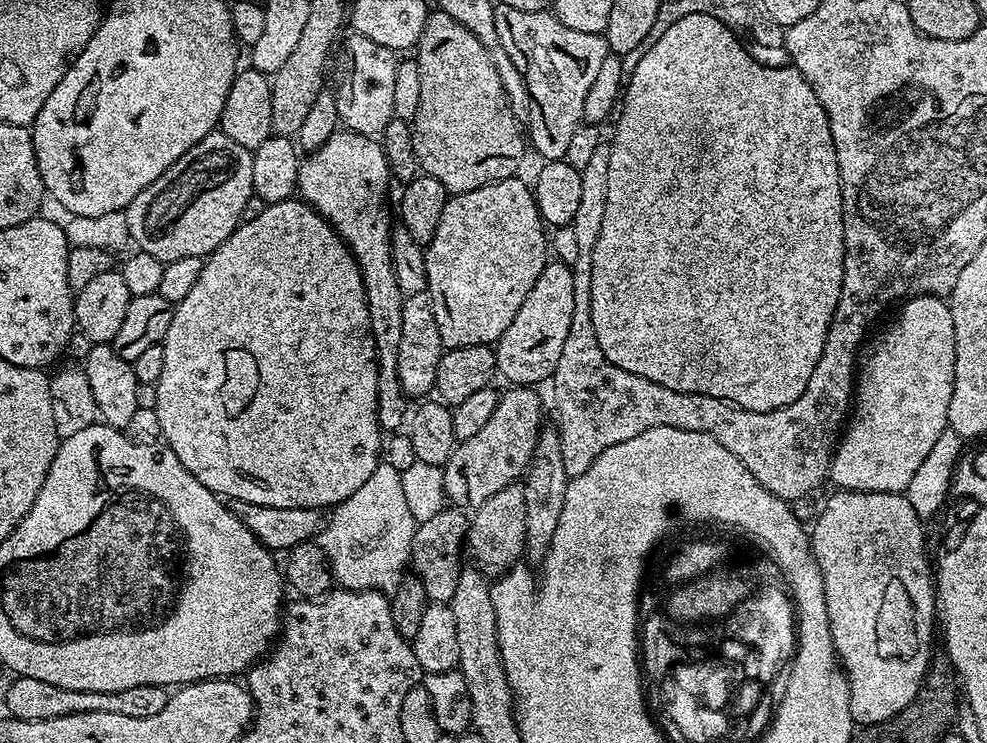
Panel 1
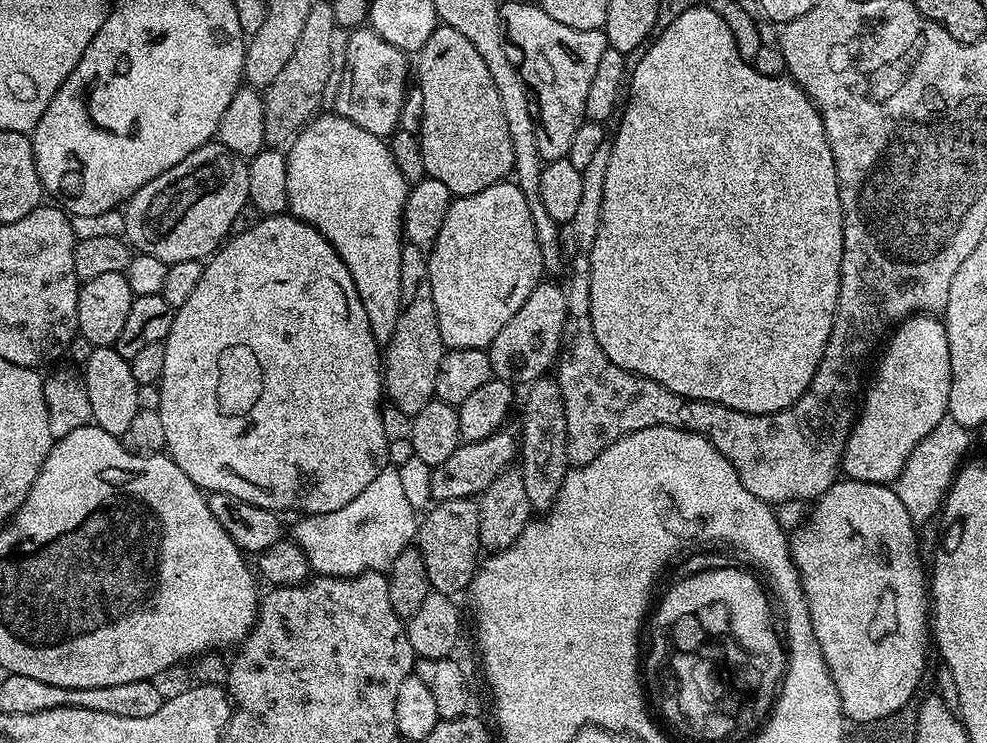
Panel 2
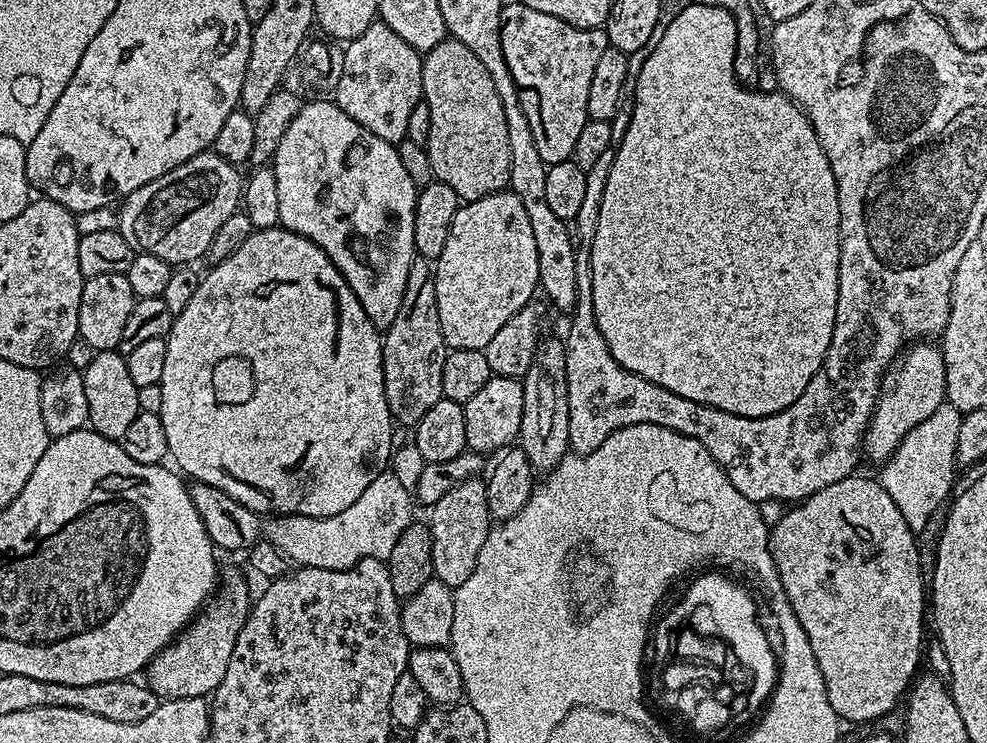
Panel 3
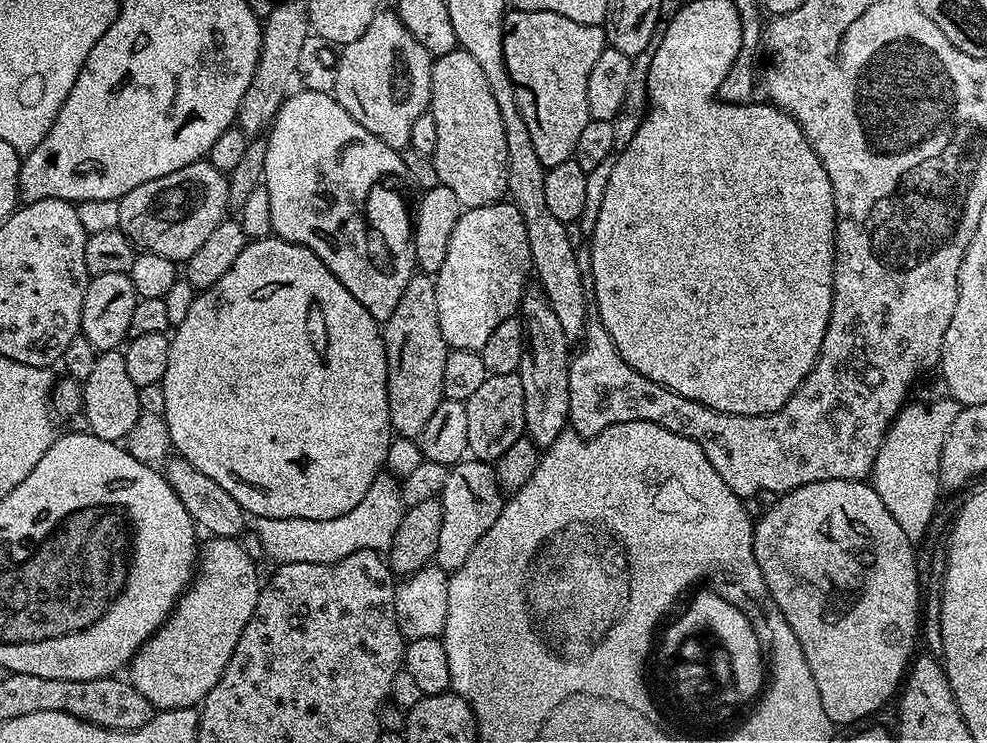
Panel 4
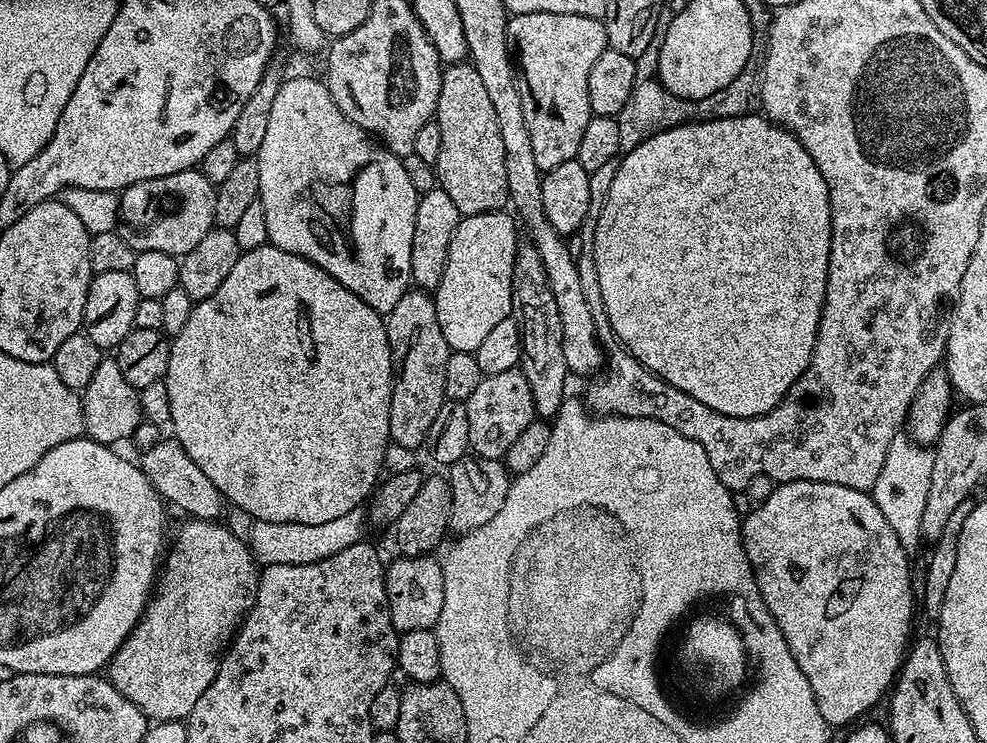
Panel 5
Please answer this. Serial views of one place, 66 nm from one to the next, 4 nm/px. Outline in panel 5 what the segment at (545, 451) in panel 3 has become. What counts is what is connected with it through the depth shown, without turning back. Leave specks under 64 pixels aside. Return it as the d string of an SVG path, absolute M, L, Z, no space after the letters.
M531 242L517 243L514 254L514 274L512 275L512 314L520 328L520 371L526 374L530 382L530 394L534 394L536 415L540 418L555 417L560 403L564 401L566 389L564 383L570 380L570 373L566 366L566 358L562 354L562 321L558 314L558 305L554 302L554 293L550 291L550 282L546 278L546 266L542 266L542 258Z

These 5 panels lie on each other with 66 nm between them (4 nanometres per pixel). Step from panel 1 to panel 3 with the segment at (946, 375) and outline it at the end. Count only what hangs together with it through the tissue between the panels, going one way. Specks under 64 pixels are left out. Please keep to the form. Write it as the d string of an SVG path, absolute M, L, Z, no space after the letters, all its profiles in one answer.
M913 342L896 357L888 369L886 379L883 381L880 397L876 399L876 409L872 411L872 418L868 422L868 431L864 434L863 455L872 460L885 462L894 454L896 447L906 438L906 434L918 426L934 410L946 401L946 366L944 365L944 353L932 342Z

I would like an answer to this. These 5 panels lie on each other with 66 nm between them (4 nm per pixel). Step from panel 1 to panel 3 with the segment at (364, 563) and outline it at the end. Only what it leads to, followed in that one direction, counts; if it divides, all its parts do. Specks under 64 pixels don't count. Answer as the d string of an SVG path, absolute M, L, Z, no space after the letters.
M385 470L366 486L354 505L341 513L331 515L330 518L275 515L263 523L262 534L284 557L299 567L348 569L362 558L388 558L398 538L413 523L412 504L412 492L400 483L391 470Z

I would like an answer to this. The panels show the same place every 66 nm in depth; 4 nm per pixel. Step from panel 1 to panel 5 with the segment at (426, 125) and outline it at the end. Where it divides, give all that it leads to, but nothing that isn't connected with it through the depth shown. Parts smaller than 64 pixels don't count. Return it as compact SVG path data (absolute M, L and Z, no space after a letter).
M471 62L449 64L443 74L434 117L438 130L442 130L442 151L434 165L437 185L450 194L461 217L499 212L509 199L506 150L502 147L502 130L498 130L498 114L494 114L486 86Z

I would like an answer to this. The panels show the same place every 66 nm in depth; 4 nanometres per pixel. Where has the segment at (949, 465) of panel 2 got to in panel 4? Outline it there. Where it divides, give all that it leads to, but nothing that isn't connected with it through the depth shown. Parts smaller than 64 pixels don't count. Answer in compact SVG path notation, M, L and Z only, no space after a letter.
M942 396L942 399L930 404L912 403L910 402L903 406L889 425L883 444L879 448L878 457L876 457L872 467L870 483L879 498L885 503L886 510L893 514L898 526L902 527L906 536L916 544L924 538L933 513L939 505L942 496L940 487L942 446L945 444L949 428L952 427L964 406L949 396Z

